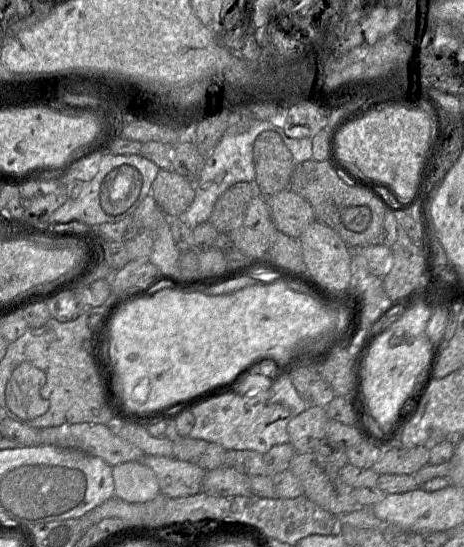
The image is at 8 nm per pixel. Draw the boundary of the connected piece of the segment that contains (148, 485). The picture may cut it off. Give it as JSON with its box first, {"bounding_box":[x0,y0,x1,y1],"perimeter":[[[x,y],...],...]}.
{"bounding_box":[112,461,161,503],"perimeter":[[[140,461],[112,466],[114,497],[129,503],[144,503],[161,493],[155,472]]]}

